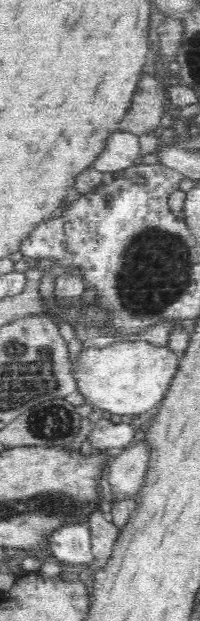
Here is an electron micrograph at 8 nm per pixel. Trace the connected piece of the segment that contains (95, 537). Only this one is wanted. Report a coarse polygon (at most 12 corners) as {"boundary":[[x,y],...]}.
{"boundary":[[100,505],[87,523],[93,556],[111,557],[121,531],[104,517]]}

